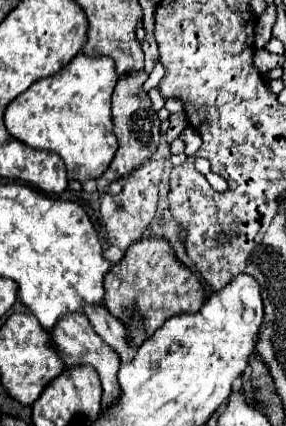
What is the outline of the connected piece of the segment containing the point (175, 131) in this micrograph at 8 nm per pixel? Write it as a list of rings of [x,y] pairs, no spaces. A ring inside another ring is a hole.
[[[172,114],[172,116],[170,116],[170,128],[168,128],[168,132],[166,132],[168,142],[172,142],[174,138],[178,138],[180,132],[182,132],[186,126],[188,126],[186,114]]]

